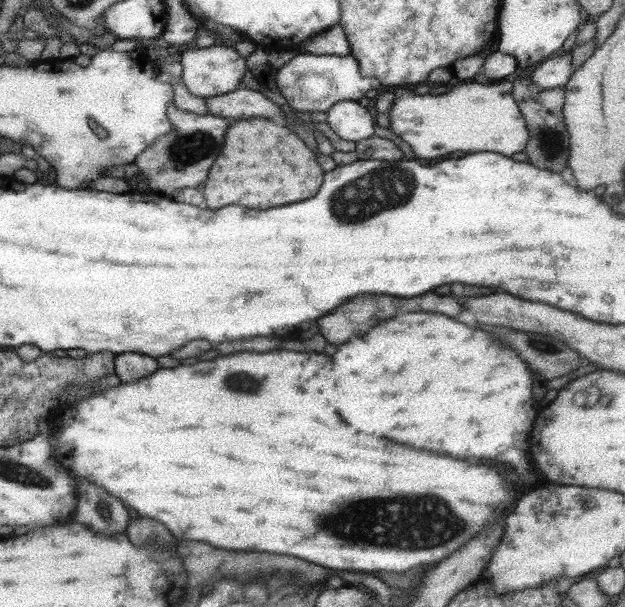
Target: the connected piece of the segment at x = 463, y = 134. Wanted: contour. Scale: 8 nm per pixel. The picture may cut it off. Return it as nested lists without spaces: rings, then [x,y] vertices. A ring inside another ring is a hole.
[[[470,82],[470,84],[464,84],[462,90],[464,90],[464,98],[462,98],[460,94],[456,94],[456,92],[460,92],[460,88],[448,92],[446,96],[430,96],[430,94],[416,96],[416,94],[412,94],[412,92],[408,92],[408,90],[400,90],[400,88],[394,90],[393,103],[391,104],[390,110],[387,112],[389,116],[390,132],[410,146],[418,148],[420,152],[414,152],[414,156],[418,156],[418,158],[436,158],[436,156],[442,156],[442,154],[448,154],[448,152],[454,152],[454,150],[462,150],[462,152],[502,152],[504,156],[512,156],[514,152],[524,152],[526,143],[529,140],[529,131],[525,124],[525,119],[521,115],[520,108],[514,106],[514,96],[511,95],[511,92],[513,92],[513,84],[510,84],[510,82],[502,82],[502,84],[496,82],[496,84],[484,86],[484,84],[478,84],[478,82]]]

